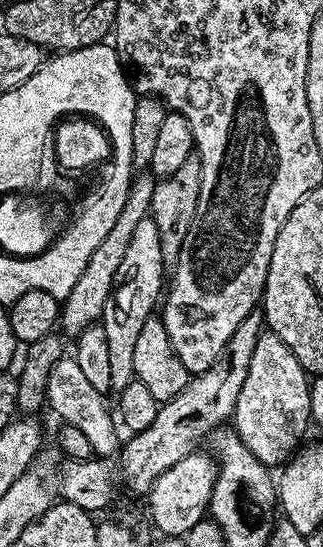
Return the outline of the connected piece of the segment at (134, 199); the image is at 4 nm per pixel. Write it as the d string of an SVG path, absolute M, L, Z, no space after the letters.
M149 172L137 173L131 179L130 192L125 198L124 207L121 208L115 224L113 224L111 231L104 236L100 246L93 252L91 259L88 260L88 266L84 268L80 278L76 280L75 287L62 300L58 328L67 339L69 339L68 337L70 340L77 339L84 328L101 319L104 304L107 303L107 298L114 287L116 269L120 268L120 263L124 260L125 249L128 248L128 243L132 240L133 229L136 228L136 224L142 222L149 215L155 184L156 179Z

